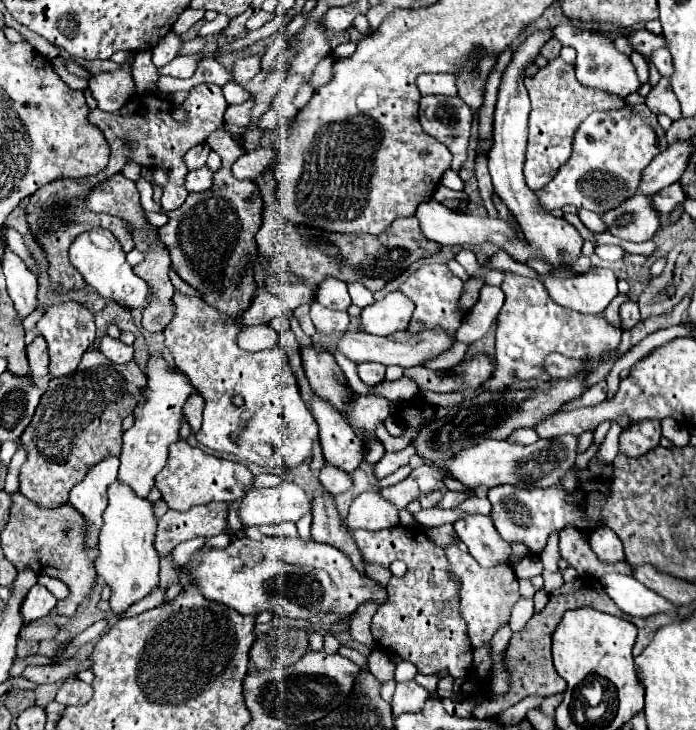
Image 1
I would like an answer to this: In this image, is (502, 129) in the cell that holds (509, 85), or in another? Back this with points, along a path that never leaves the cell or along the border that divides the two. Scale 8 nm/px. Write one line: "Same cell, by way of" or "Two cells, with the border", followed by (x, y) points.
Same cell, by way of (499, 122)

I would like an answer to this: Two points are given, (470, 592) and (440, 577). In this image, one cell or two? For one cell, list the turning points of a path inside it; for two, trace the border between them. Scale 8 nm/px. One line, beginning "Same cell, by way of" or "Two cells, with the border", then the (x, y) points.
Two cells, with the border (445, 550), (450, 564), (450, 571), (455, 575), (460, 586), (460, 615), (467, 625), (468, 635), (474, 648)

